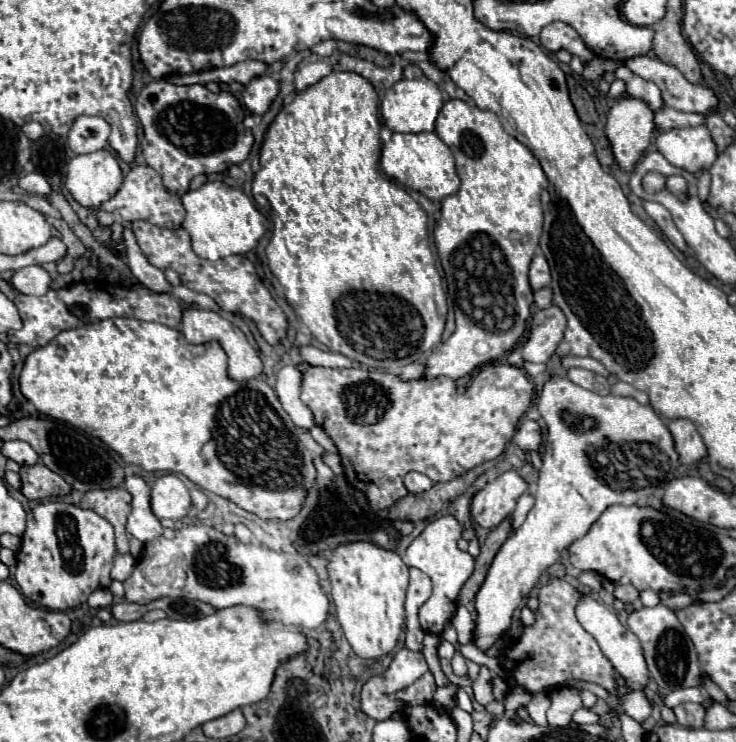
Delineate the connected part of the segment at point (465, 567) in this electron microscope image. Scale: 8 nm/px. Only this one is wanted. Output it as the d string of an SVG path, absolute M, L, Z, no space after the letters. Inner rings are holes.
M443 515L441 519L431 521L421 535L417 535L411 545L403 553L403 561L407 567L417 567L433 581L433 595L421 605L419 609L419 622L427 633L439 635L443 627L451 621L457 609L457 595L463 583L473 573L473 557L469 553L459 551L457 541L461 539L461 525L453 515Z

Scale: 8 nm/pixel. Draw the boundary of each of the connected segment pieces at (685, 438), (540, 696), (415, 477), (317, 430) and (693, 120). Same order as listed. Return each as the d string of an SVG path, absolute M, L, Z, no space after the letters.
M675 419L669 425L669 431L673 435L675 451L679 455L681 465L691 465L701 461L707 455L707 449L703 445L703 439L695 425L689 419Z
M541 691L541 693L533 693L533 699L527 703L527 713L531 715L531 719L540 726L548 726L547 719L545 719L545 711L551 705L551 695Z
M417 471L407 473L403 481L405 481L405 487L407 487L409 493L423 493L423 491L427 491L427 489L433 487L433 481L427 475L417 473Z
M311 427L311 429L309 429L309 433L313 435L313 439L315 439L315 441L317 441L317 443L319 443L319 445L325 449L325 451L337 453L337 447L333 445L333 441L329 439L329 435L327 435L327 433L325 433L321 427Z
M663 107L659 111L655 111L655 129L665 133L669 129L675 127L693 127L693 125L701 125L705 123L703 115L697 113L683 113L683 111L675 111L671 107Z

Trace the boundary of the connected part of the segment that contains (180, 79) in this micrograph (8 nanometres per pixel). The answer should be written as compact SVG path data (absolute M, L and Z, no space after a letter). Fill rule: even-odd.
M243 61L233 67L221 67L221 69L211 69L211 71L201 71L201 73L191 73L191 75L171 75L169 81L175 81L175 85L207 85L207 83L241 83L247 85L253 77L265 73L265 63L261 61Z

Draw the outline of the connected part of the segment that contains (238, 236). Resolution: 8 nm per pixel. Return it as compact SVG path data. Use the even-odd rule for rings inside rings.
M223 181L205 183L197 191L187 191L181 197L181 201L187 209L183 227L191 235L193 251L199 257L209 259L209 261L217 261L217 259L237 255L237 253L245 255L247 251L257 247L259 239L267 231L265 225L269 225L265 215L261 215L255 209L255 205L249 201L249 197L241 189L229 187Z

